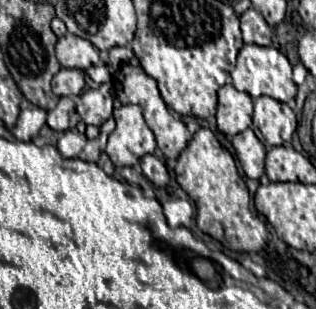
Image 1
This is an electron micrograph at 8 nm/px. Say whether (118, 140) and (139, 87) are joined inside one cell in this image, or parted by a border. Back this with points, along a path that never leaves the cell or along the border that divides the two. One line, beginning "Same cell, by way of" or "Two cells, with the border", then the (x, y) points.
Two cells, with the border (123, 104), (135, 104), (141, 107), (143, 117), (145, 118), (147, 125), (151, 128), (151, 131), (153, 131), (153, 135), (155, 136), (157, 148)

